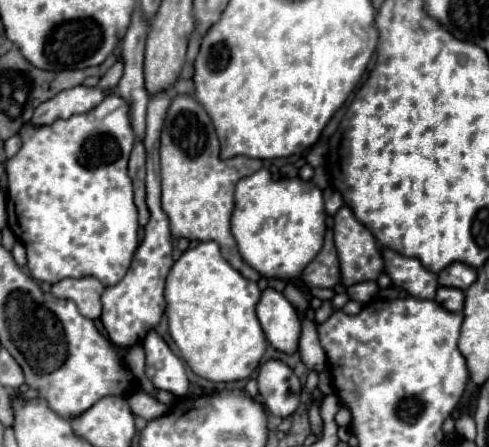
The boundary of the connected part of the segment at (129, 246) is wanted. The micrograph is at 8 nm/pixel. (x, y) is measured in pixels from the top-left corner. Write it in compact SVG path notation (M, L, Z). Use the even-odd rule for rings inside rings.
M111 94L85 114L75 114L67 120L59 118L49 126L27 122L17 134L21 148L7 160L7 212L9 228L27 250L31 276L49 284L81 276L99 278L105 286L117 284L139 246L137 206L133 202L133 182L127 174L127 160L135 142L127 102Z

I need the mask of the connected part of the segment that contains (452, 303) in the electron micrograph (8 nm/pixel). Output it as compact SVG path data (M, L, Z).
M439 288L435 302L441 304L449 312L461 312L463 310L463 292L455 288Z

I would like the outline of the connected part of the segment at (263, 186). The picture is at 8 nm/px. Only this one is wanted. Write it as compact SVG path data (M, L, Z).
M265 167L241 178L235 188L235 212L231 230L241 258L265 278L295 282L301 270L319 254L325 236L323 194L311 180L281 178L273 180Z

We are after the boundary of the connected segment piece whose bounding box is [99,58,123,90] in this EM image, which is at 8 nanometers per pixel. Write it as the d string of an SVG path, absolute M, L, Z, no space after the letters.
M119 58L119 60L111 66L111 70L107 70L107 74L101 78L99 86L101 86L103 90L113 90L113 88L119 84L121 74L123 74L123 60Z

